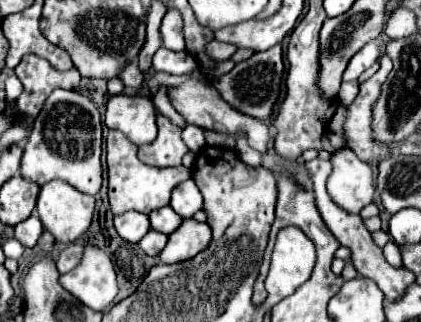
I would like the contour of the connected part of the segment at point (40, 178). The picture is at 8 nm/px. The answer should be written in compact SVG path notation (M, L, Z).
M54 89L34 119L28 143L24 147L20 173L38 185L52 179L62 179L82 193L96 195L102 185L100 141L102 125L94 101L78 91Z

